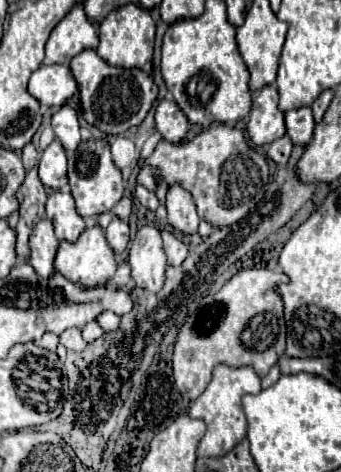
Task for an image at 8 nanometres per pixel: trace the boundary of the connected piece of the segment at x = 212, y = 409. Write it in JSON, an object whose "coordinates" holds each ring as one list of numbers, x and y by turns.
{"coordinates":[[218,364,214,368,208,388,192,402,188,412,192,418,202,418,206,422,206,434,198,444,198,456,224,456,246,436,246,416,240,400,244,394,258,394,260,390,260,376,252,366,232,368,226,364]]}

